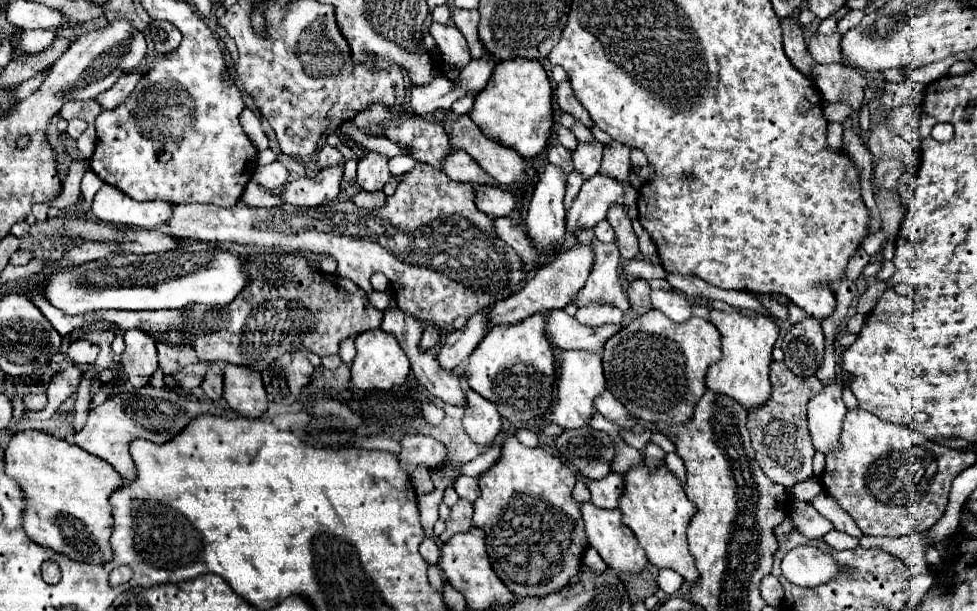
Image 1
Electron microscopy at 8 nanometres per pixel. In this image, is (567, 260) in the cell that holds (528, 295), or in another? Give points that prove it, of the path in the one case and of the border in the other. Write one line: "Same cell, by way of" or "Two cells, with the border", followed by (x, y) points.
Same cell, by way of (546, 275)

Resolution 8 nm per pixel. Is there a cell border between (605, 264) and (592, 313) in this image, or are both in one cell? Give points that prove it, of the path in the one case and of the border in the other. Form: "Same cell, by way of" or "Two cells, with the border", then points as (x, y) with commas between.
Two cells, with the border (578, 307), (586, 306), (588, 303), (591, 302), (604, 302), (611, 303), (612, 305), (619, 307), (619, 310), (622, 310), (627, 314)

